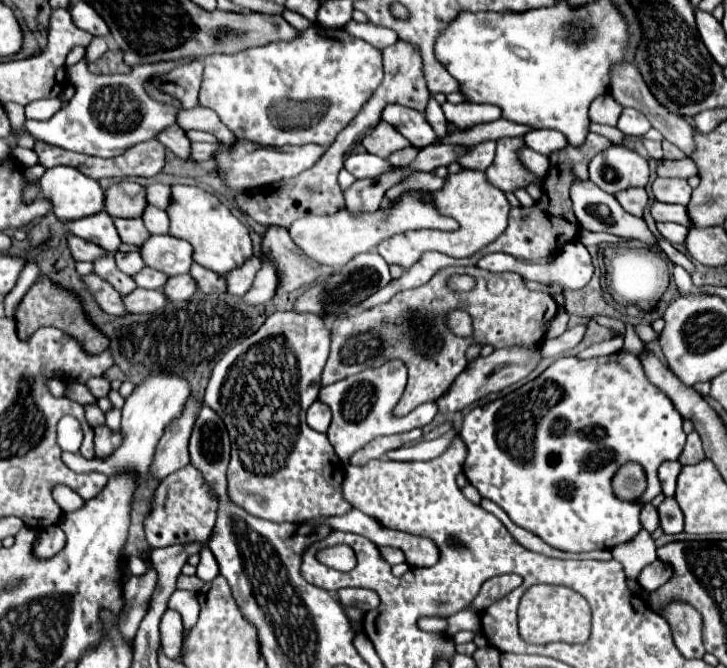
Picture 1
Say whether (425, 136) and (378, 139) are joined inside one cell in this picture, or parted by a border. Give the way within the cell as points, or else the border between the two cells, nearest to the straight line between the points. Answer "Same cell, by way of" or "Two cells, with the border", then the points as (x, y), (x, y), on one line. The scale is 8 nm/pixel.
Two cells, with the border (381, 120), (387, 121), (388, 123), (390, 123), (390, 125), (393, 125), (404, 137), (406, 137), (406, 139), (410, 140), (411, 145)

